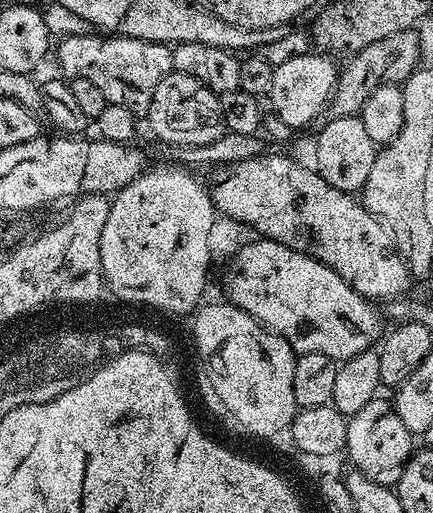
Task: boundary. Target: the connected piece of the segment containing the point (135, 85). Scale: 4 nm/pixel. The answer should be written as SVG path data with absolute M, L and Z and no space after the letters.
M95 32L90 35L68 36L62 38L57 43L58 46L58 66L63 70L67 79L83 78L92 84L96 84L96 88L100 88L100 92L104 92L104 100L111 106L119 106L120 108L128 108L128 112L132 112L135 116L145 115L146 110L152 104L152 92L156 92L156 84L160 84L160 80L164 80L164 76L168 76L174 70L174 52L169 45L161 42L146 42L144 39L127 38L121 36L107 36L102 32Z

